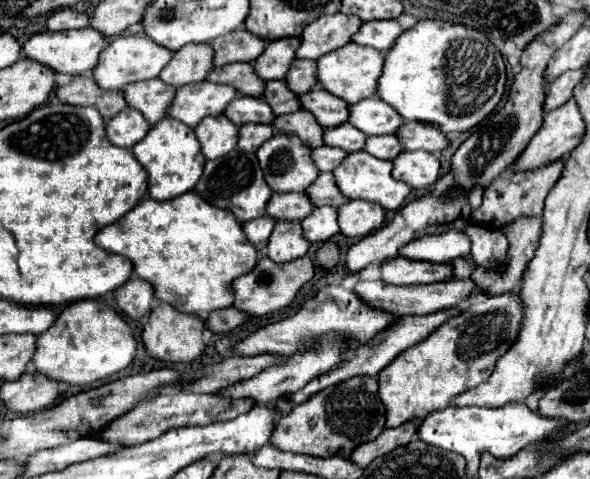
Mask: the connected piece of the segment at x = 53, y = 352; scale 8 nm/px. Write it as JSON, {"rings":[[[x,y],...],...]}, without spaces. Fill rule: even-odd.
{"rings":[[[96,300],[68,304],[56,324],[38,336],[32,364],[46,376],[66,384],[92,384],[124,370],[136,358],[136,338],[130,324],[110,306]]]}

